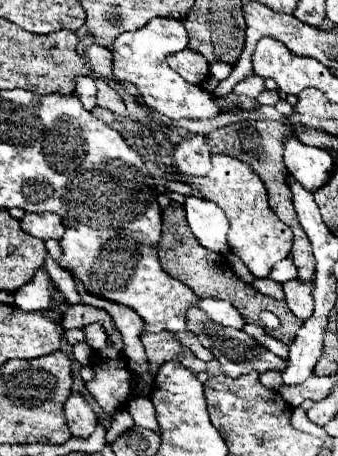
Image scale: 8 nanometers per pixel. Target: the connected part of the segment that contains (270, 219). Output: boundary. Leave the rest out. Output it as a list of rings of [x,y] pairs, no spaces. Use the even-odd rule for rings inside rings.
[[[213,156],[211,162],[213,168],[207,176],[199,180],[189,180],[189,184],[197,190],[197,194],[193,196],[211,200],[225,210],[231,222],[231,230],[227,238],[229,248],[247,264],[247,268],[253,272],[255,278],[265,278],[267,272],[271,272],[271,268],[279,260],[287,258],[287,254],[291,252],[291,240],[293,240],[291,228],[283,224],[269,208],[267,190],[263,182],[251,172],[249,164],[231,156]]]

